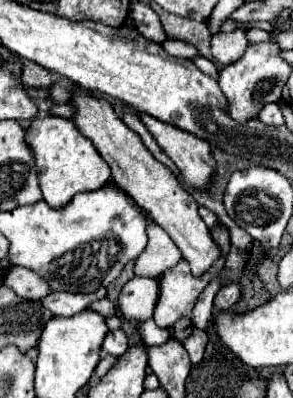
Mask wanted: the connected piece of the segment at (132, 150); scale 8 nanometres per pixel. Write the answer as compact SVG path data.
M81 88L73 98L73 104L77 106L77 116L73 122L87 138L91 138L103 160L109 164L111 180L121 186L121 190L125 190L131 198L135 198L137 204L145 208L153 216L153 220L169 234L169 238L181 250L183 258L191 264L195 276L201 276L201 272L209 270L209 266L219 258L219 248L215 246L207 224L197 212L199 206L187 192L179 188L177 178L161 162L157 162L143 146L141 138L115 116L107 100L97 98Z

